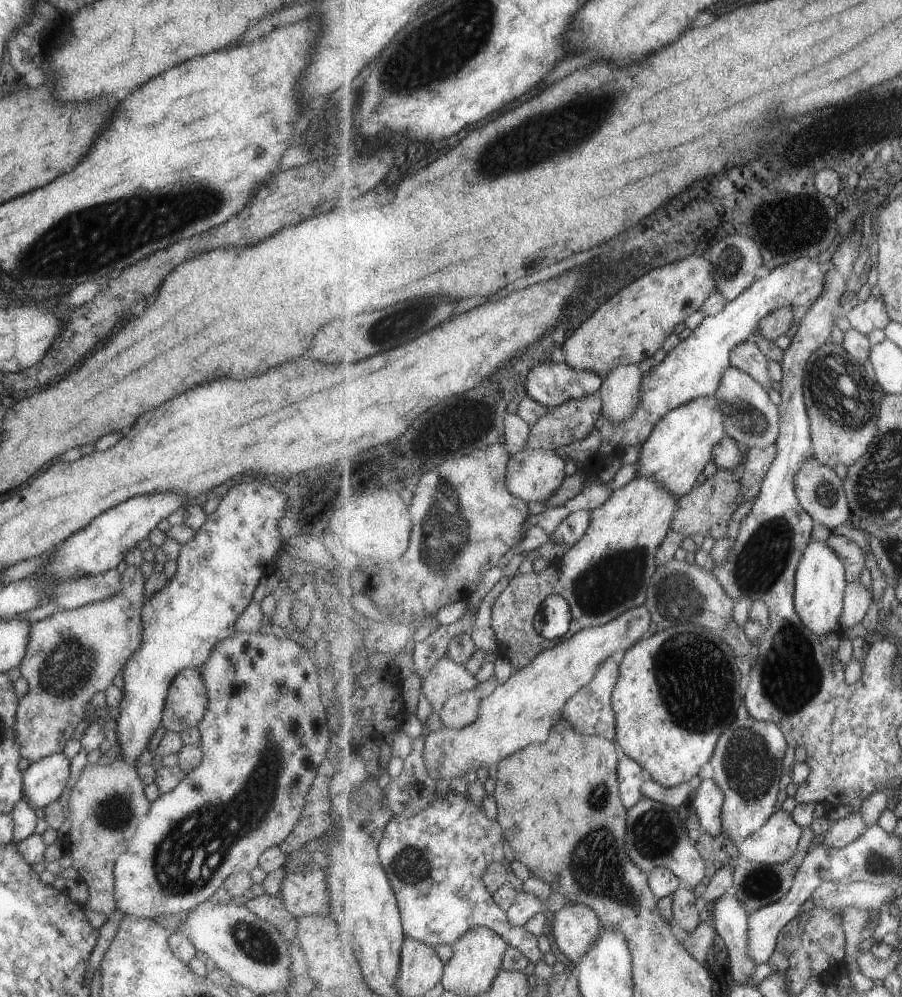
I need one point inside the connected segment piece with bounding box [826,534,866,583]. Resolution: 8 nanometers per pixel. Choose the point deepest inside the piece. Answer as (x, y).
(850, 552)

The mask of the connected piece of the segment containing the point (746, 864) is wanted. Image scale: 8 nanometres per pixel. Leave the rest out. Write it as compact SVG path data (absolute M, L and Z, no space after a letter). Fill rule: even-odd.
M805 826L804 830L805 832L803 832L803 838L801 838L797 853L793 858L789 858L787 862L783 862L783 864L767 865L755 863L740 856L737 868L735 868L733 872L734 884L731 890L734 891L735 895L741 899L741 902L747 906L749 912L757 911L765 906L777 903L791 890L797 872L802 866L804 859L807 857L807 850L810 850L809 846L811 846L811 840L815 840L816 836L811 826Z

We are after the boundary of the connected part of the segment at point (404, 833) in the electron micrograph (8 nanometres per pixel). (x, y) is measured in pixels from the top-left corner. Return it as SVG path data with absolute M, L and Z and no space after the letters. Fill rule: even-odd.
M451 791L445 796L438 796L433 804L413 818L402 815L393 818L387 824L379 855L397 894L406 936L432 946L453 945L471 928L485 926L500 933L511 947L518 949L531 964L537 966L543 958L538 936L523 926L511 924L508 912L497 904L483 882L483 874L491 864L505 861L505 840L504 830L497 819L491 820L485 810L481 810L468 796L459 796Z

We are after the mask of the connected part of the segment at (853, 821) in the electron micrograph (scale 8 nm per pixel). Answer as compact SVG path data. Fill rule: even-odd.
M862 811L851 812L849 816L833 823L830 830L825 834L823 846L829 848L843 848L855 842L861 834L864 834L870 826L865 824Z

